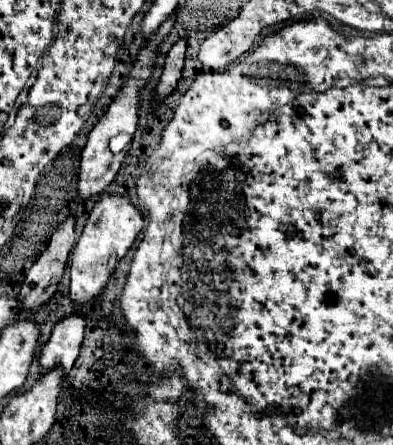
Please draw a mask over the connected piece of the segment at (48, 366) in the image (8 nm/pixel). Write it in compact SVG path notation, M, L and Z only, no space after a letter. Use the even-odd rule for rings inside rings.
M70 315L62 319L54 327L48 343L42 347L42 353L38 359L42 373L48 373L60 367L64 375L68 375L80 353L82 337L84 337L84 317Z

